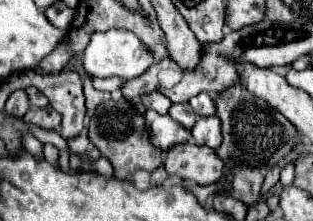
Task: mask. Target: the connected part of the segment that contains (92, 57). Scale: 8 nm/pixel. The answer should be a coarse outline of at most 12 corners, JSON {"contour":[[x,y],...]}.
{"contour":[[130,31],[94,33],[84,51],[90,77],[134,79],[156,63]]}

